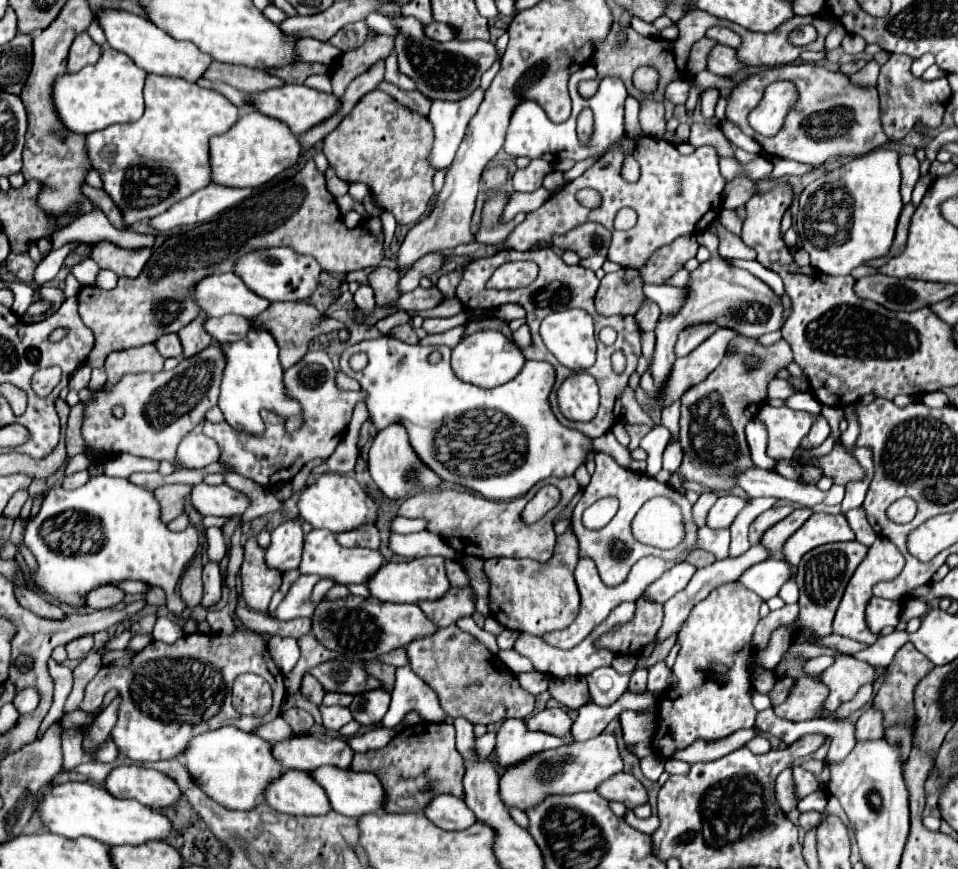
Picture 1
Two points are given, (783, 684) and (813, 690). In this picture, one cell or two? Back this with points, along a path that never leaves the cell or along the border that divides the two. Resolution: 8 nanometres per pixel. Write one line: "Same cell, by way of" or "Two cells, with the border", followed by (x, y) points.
Two cells, with the border (773, 707), (779, 706), (782, 702), (786, 701), (792, 686), (795, 684), (795, 679)

